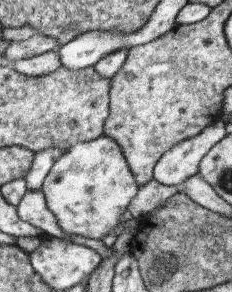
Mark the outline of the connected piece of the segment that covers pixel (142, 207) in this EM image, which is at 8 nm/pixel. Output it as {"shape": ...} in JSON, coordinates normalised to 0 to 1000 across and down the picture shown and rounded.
{"shape":[[[651,610],[634,627],[595,634],[586,664],[547,699],[560,743],[599,750],[608,736],[659,729],[711,685],[784,654],[784,630],[716,637]]]}

